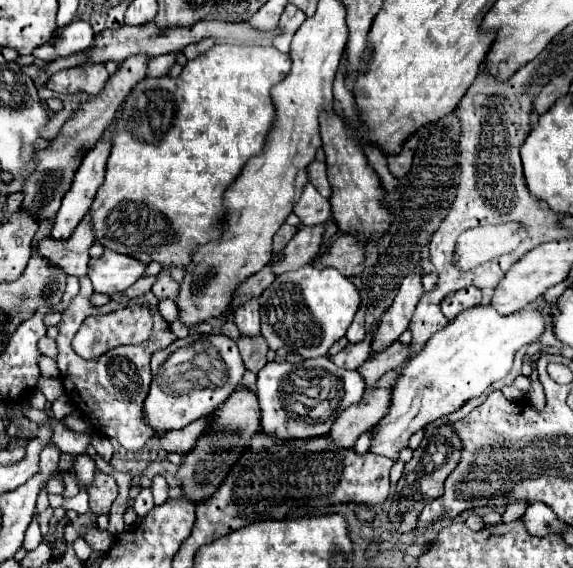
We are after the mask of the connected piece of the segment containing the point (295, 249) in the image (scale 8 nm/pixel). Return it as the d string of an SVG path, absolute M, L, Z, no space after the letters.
M327 222L319 226L301 226L299 232L293 236L293 240L283 248L283 256L279 258L279 262L273 266L275 274L283 274L303 264L311 264L319 254L325 228Z

